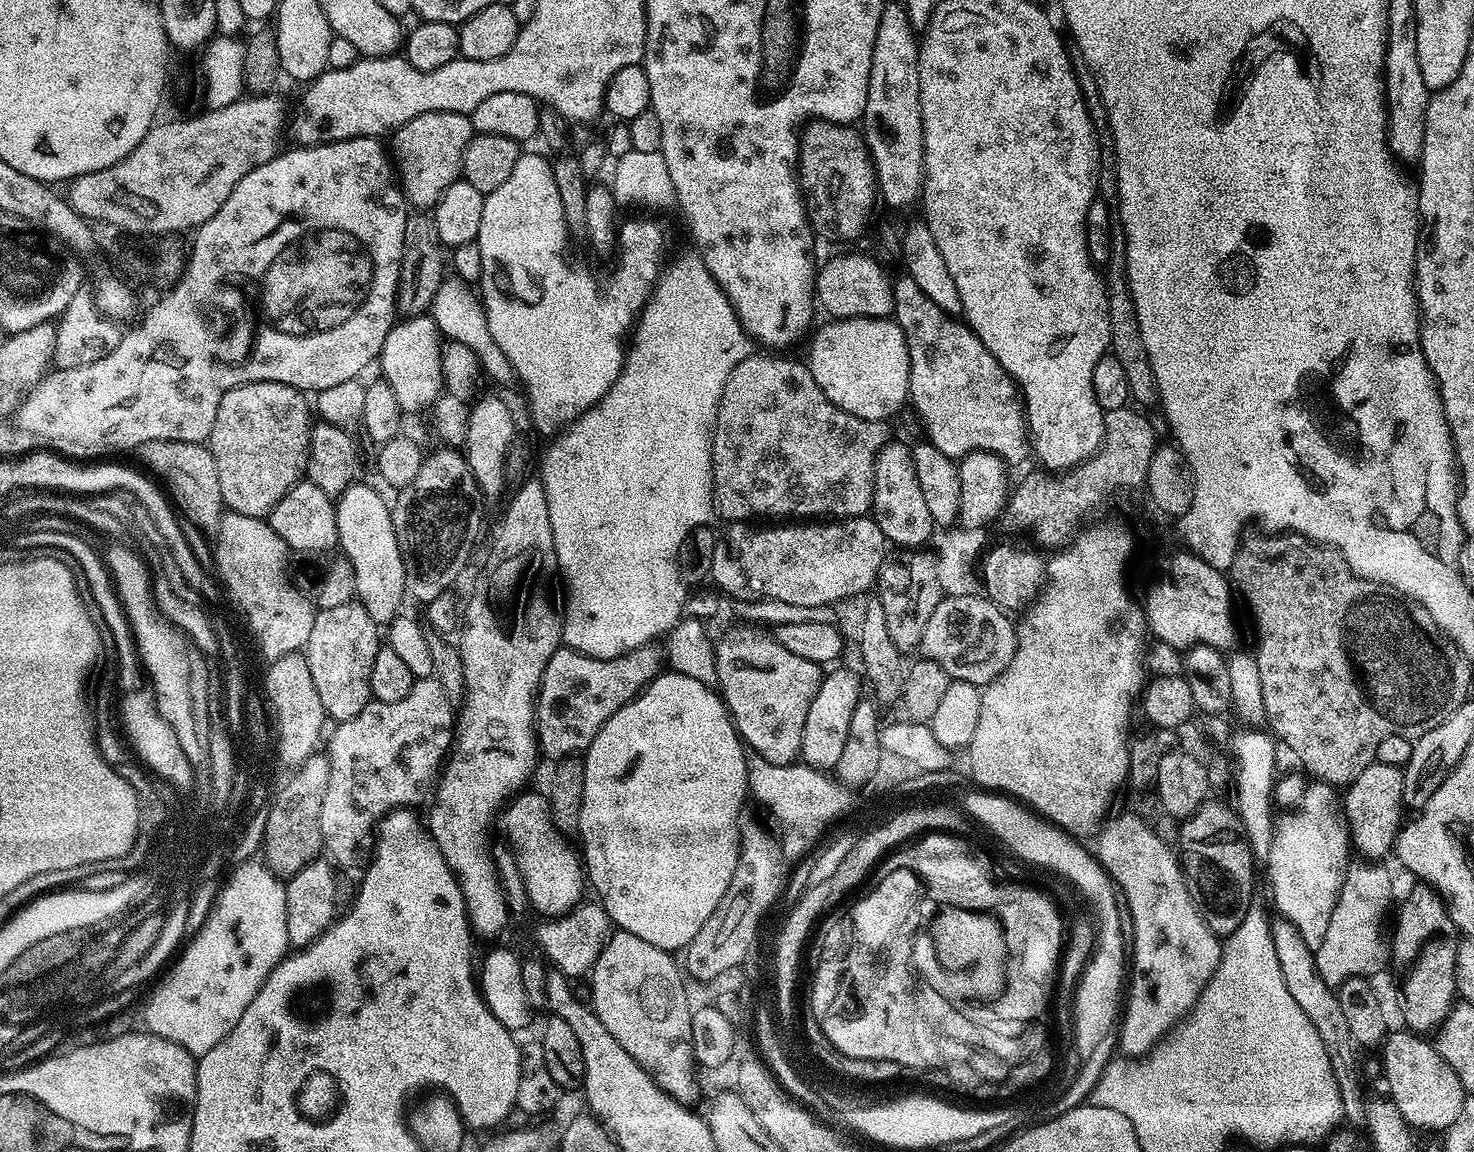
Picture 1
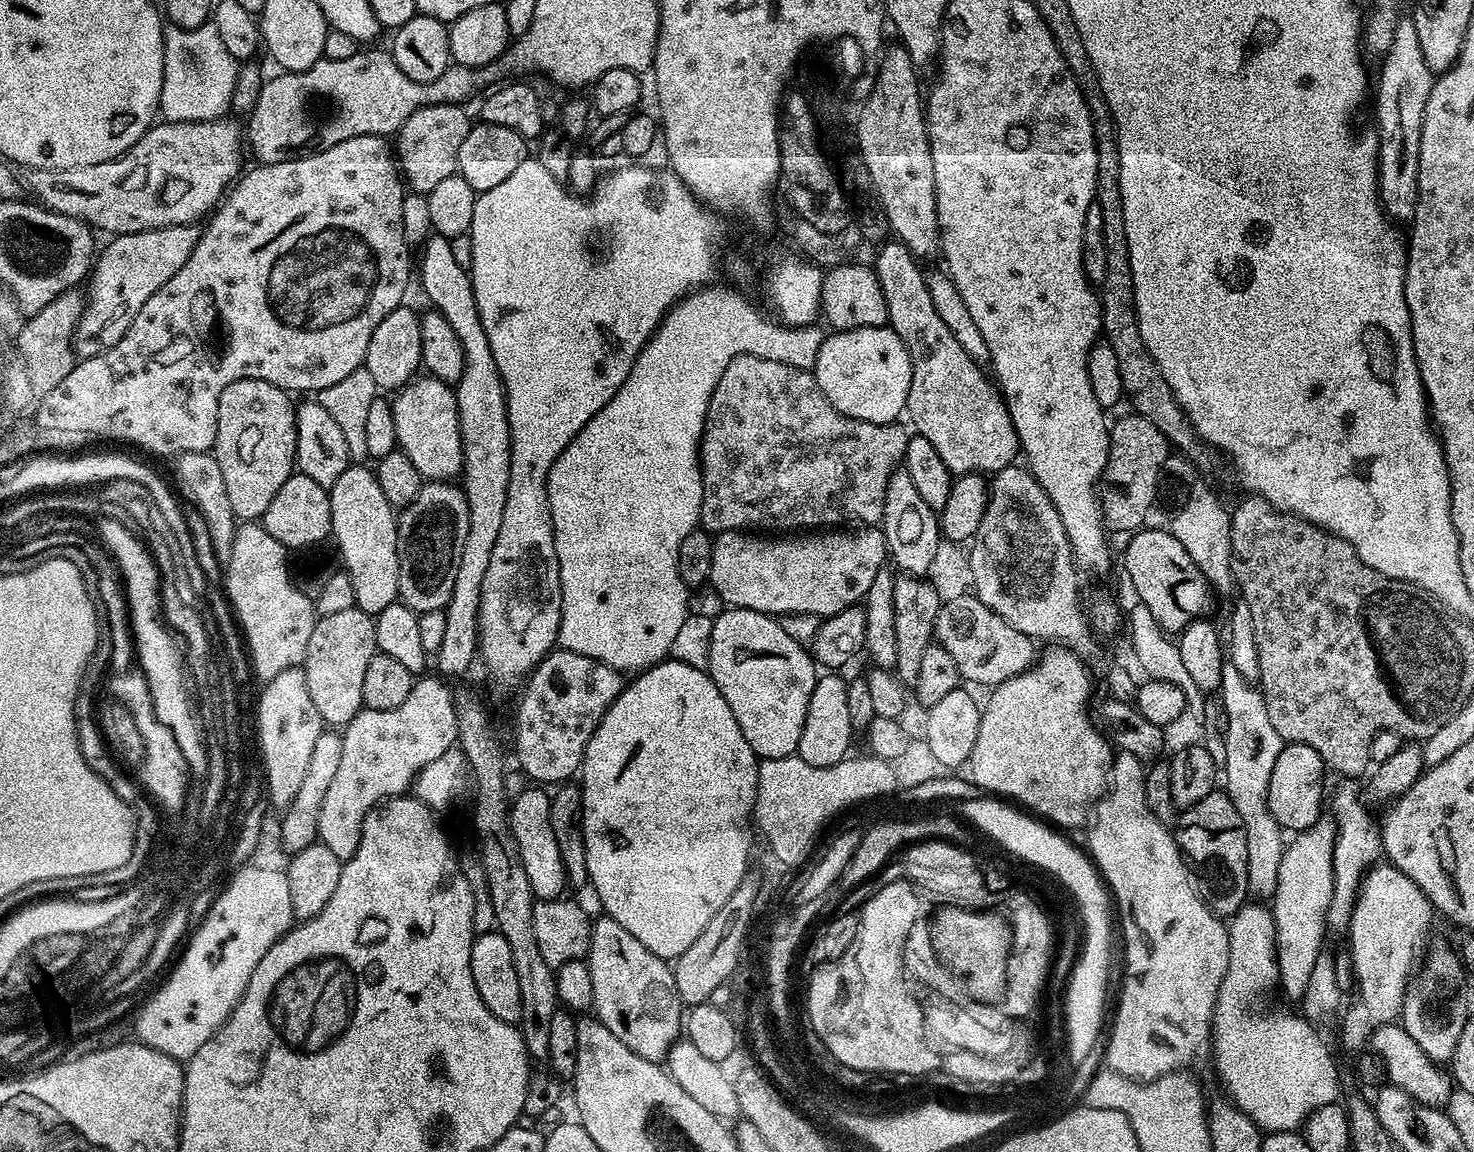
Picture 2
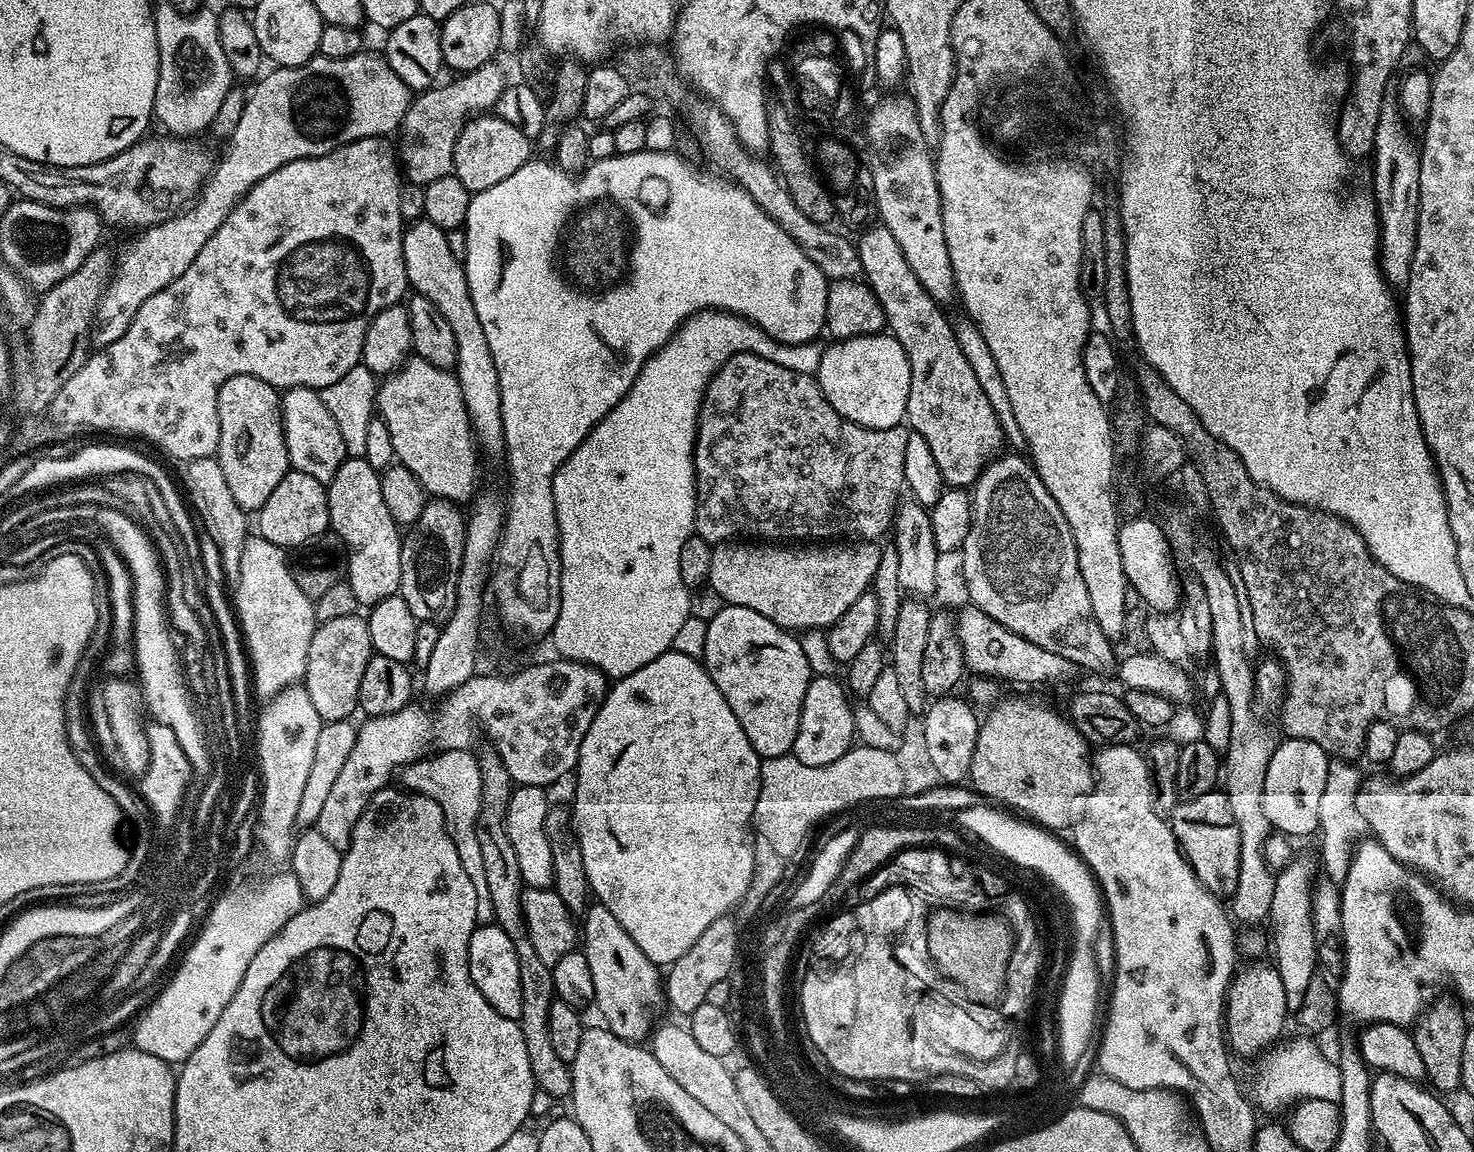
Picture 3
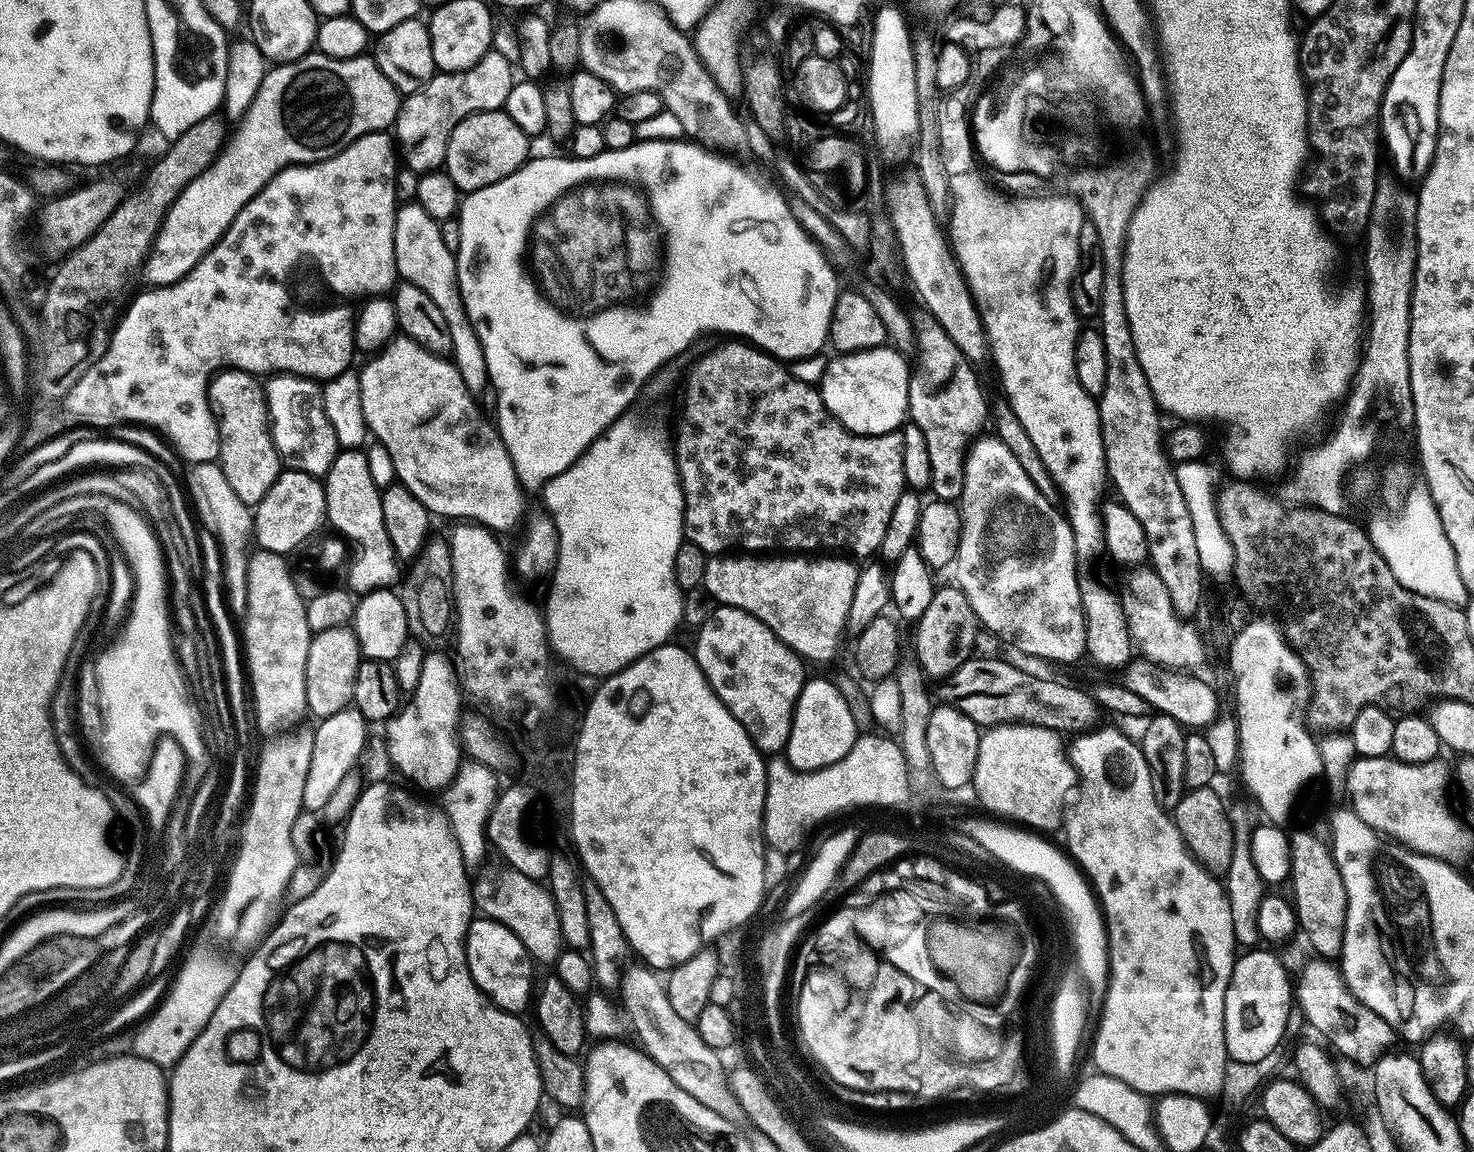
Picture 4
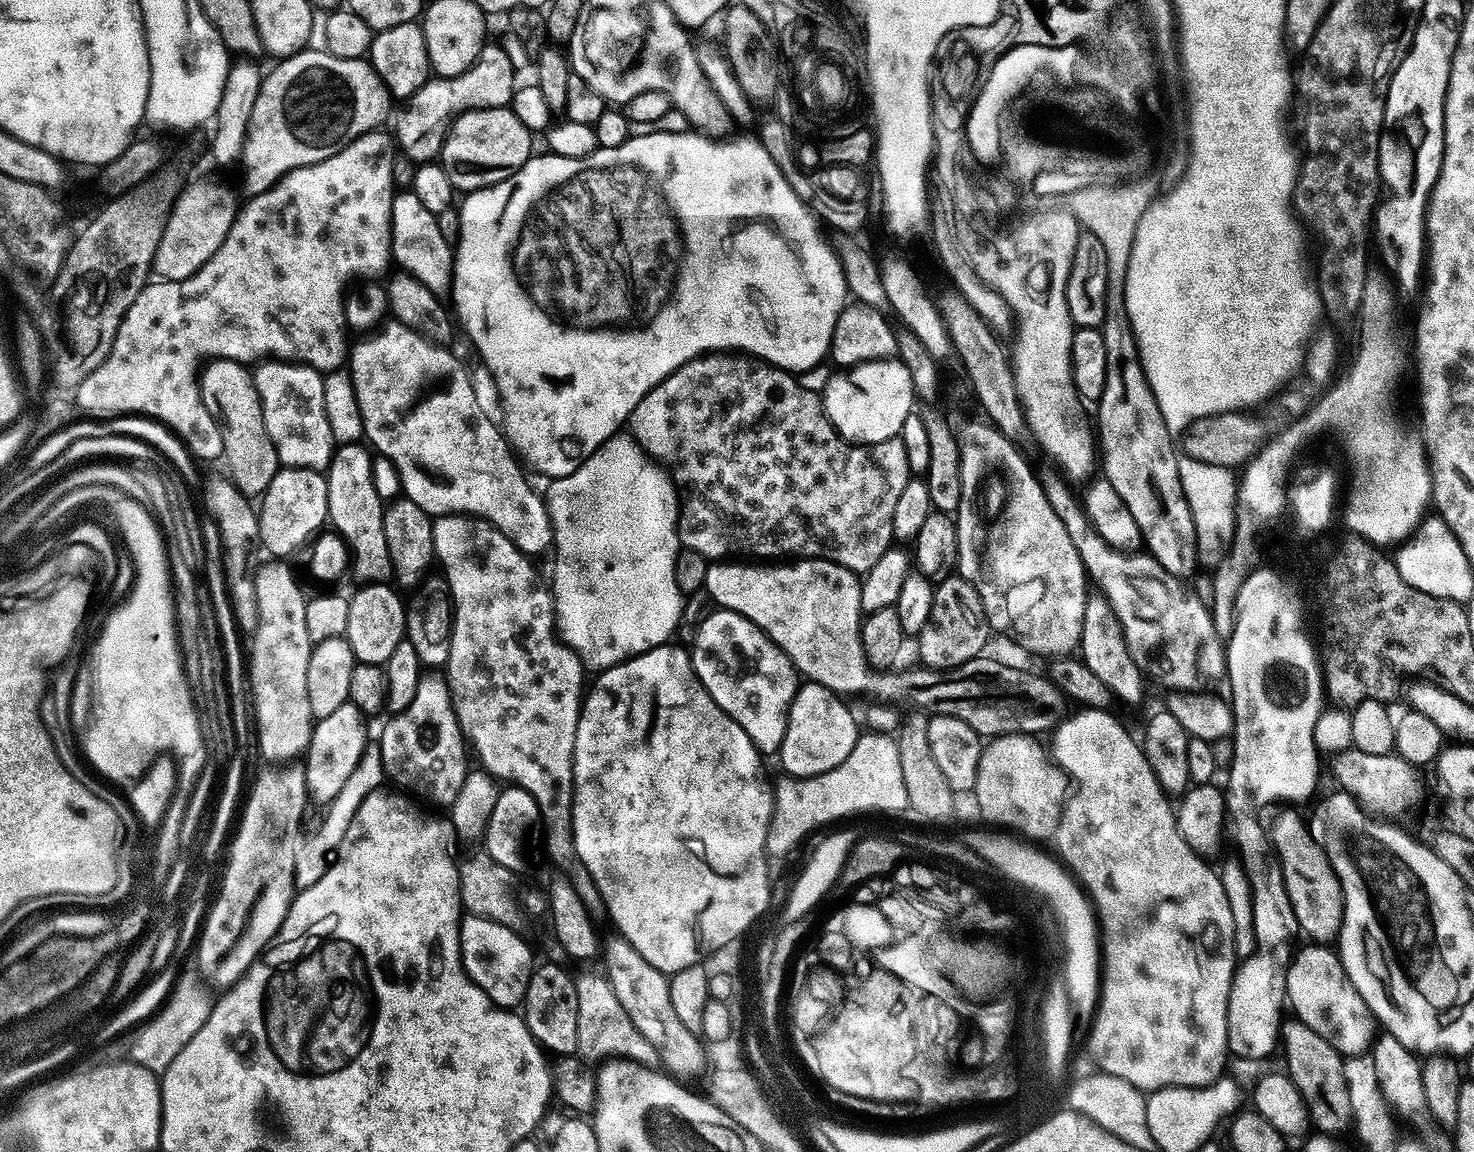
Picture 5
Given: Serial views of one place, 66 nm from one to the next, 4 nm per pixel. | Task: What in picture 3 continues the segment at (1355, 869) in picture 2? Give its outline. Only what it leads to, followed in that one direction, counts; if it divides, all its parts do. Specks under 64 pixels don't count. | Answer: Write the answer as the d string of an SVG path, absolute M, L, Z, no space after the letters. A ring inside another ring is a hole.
M1336 758L1328 763L1325 789L1322 790L1318 806L1319 838L1322 850L1322 864L1326 874L1325 879L1337 886L1343 885L1349 872L1349 862L1352 860L1354 843L1365 831L1366 825L1357 806L1357 798L1362 791L1362 778L1359 770L1351 761Z

